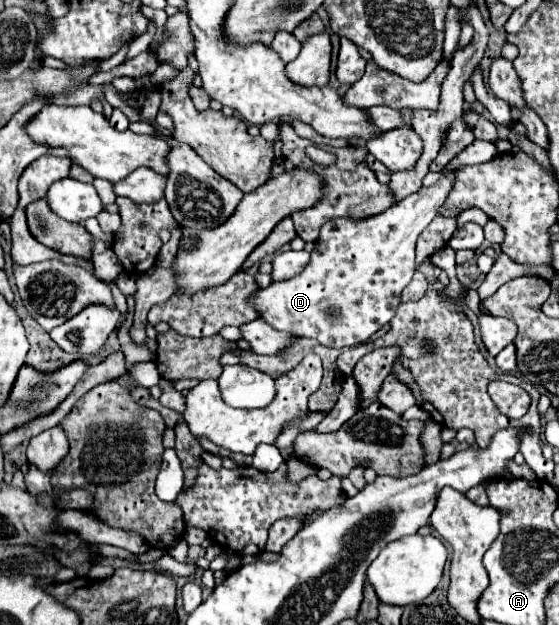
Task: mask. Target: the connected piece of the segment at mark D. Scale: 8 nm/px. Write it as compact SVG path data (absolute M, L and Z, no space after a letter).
M456 169L446 171L432 187L422 187L376 217L328 221L314 243L310 265L294 279L272 283L254 295L254 307L258 307L260 317L278 331L316 339L334 349L370 341L396 315L400 293L416 271L416 239L438 215L440 205L454 187L454 177Z

